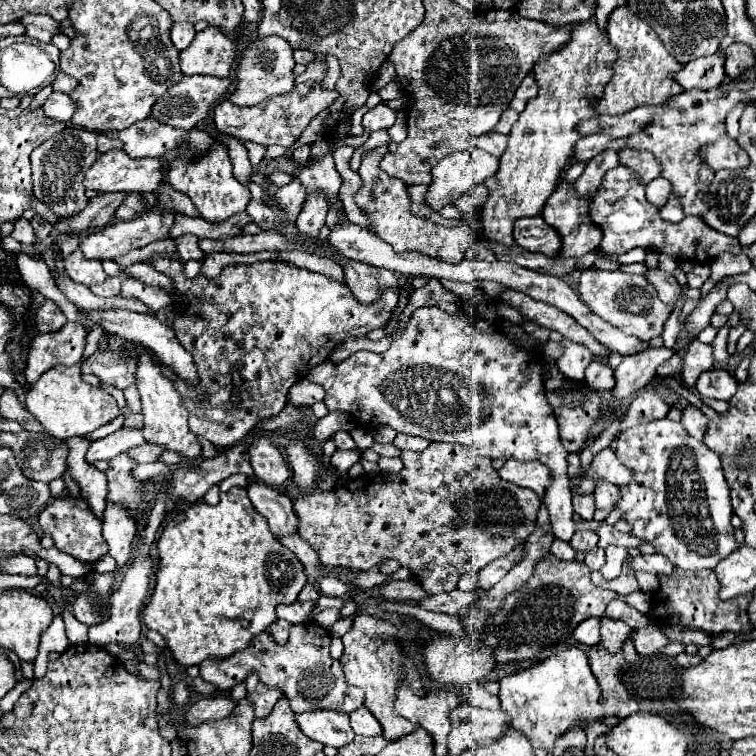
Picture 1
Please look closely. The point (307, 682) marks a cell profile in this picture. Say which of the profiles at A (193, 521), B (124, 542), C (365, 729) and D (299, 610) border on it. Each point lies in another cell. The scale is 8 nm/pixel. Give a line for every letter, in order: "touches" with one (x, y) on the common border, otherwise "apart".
A: touches (235, 652)
B: apart
C: touches (356, 709)
D: touches (301, 622)

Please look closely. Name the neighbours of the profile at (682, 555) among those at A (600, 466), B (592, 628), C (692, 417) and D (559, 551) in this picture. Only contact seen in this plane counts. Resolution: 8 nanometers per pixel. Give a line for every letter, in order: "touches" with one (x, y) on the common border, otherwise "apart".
A: touches (627, 467)
B: apart
C: touches (689, 432)
D: apart

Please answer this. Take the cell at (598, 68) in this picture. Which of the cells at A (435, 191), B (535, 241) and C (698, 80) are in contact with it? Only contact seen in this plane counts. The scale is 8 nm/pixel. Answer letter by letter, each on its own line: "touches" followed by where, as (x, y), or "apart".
A: touches (495, 172)
B: touches (516, 221)
C: apart

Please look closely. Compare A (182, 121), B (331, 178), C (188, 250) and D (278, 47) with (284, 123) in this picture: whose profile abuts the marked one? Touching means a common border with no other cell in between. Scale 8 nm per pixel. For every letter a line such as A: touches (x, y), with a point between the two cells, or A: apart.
A: touches (219, 102)
B: apart
C: apart
D: touches (261, 102)

